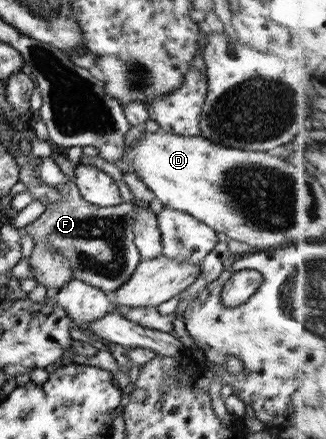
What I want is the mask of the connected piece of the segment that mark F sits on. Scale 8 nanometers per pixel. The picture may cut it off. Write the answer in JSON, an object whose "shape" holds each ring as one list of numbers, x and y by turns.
{"shape":[[72,181,56,187,61,200,46,206,42,214,21,229,33,243,43,240,68,260,71,278,81,280,111,295,130,278,139,263,133,244,132,217,137,202,127,201,116,206,99,207,82,200]]}

